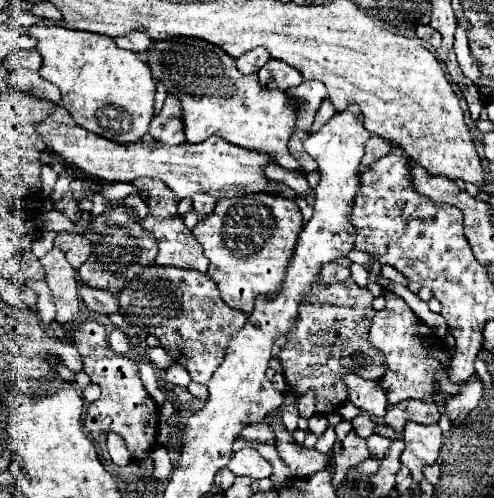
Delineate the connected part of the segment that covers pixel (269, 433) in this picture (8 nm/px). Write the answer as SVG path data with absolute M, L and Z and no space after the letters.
M281 412L267 414L261 422L245 426L245 430L241 430L239 438L245 440L245 442L259 442L259 444L271 444L271 446L275 446L277 438L275 438L275 432L271 430L271 422L273 420L281 420Z

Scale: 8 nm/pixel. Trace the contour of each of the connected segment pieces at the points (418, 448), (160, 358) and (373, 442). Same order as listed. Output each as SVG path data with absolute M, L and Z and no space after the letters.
M407 422L405 426L405 450L401 454L401 464L411 470L411 476L421 482L423 480L423 468L429 464L435 464L441 450L441 428L439 424L417 424Z
M161 346L149 348L149 350L147 350L147 358L149 358L151 362L155 362L155 366L161 368L161 370L167 370L167 368L173 364L173 356L171 356L165 348L161 348Z
M373 434L373 436L367 438L367 446L369 446L373 458L383 458L391 444L393 444L393 438L385 438L385 436L379 436L379 434Z

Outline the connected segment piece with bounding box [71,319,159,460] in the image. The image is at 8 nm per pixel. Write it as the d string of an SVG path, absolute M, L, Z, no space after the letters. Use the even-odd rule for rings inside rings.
M95 320L83 322L75 336L71 336L83 362L85 362L85 374L91 378L91 382L101 386L101 396L93 404L89 404L85 412L85 428L89 432L101 432L119 434L133 460L141 460L145 452L149 452L157 444L157 430L159 430L159 408L155 400L147 394L141 378L139 368L131 358L115 354L107 344L107 330L105 326ZM123 404L123 406L121 406Z

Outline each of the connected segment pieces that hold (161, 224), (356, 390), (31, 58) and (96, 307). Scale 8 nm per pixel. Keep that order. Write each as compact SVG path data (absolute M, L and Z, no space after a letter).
M147 216L141 220L141 226L159 242L159 254L155 264L159 266L175 266L175 268L195 268L207 270L209 260L203 256L201 246L193 238L191 230L185 226L183 216L175 218L153 218Z
M357 374L345 376L345 384L349 388L349 400L359 408L367 410L373 416L385 416L387 414L387 394L381 390L381 382L377 380L365 380Z
M27 33L25 46L13 50L11 54L7 54L3 58L3 63L6 64L10 72L21 68L25 70L39 70L41 68L41 54L37 52L36 47L37 41Z
M81 286L81 298L87 304L87 308L97 312L97 314L111 316L111 314L119 312L119 302L109 292L101 292L101 290L95 290L89 286Z

